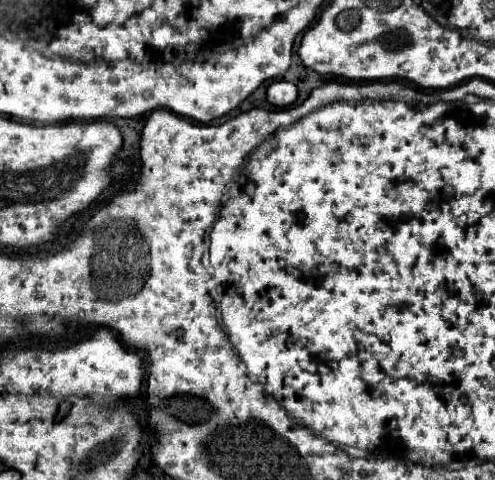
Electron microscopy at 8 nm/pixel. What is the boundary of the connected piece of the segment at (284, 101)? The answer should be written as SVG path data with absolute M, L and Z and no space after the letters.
M281 80L281 82L273 82L267 88L267 100L277 108L291 106L295 102L295 98L297 98L297 88L291 82Z

